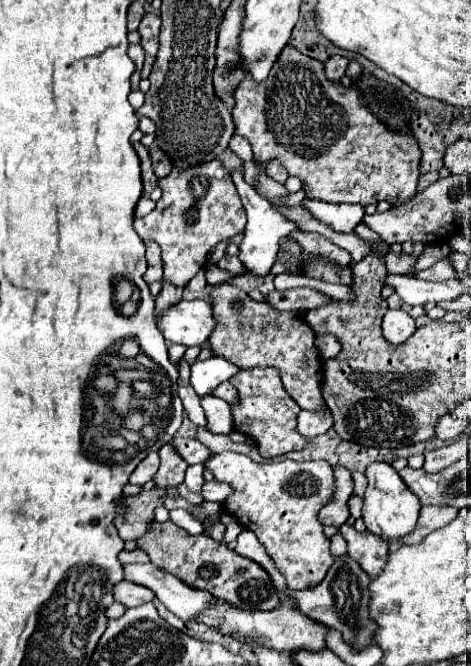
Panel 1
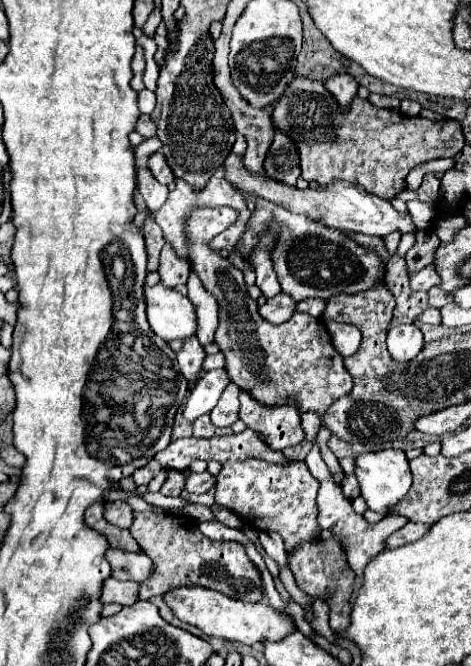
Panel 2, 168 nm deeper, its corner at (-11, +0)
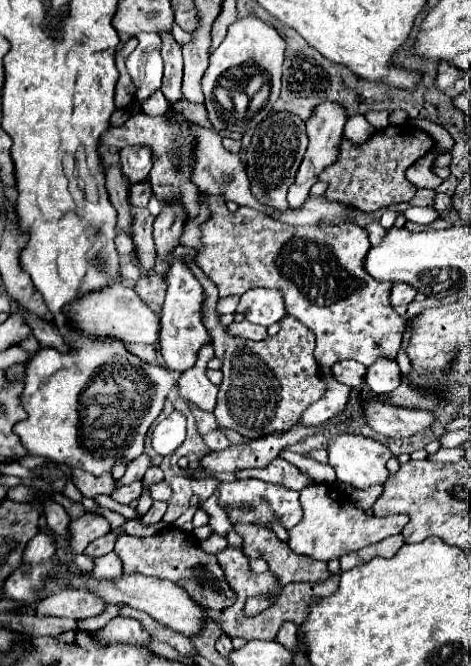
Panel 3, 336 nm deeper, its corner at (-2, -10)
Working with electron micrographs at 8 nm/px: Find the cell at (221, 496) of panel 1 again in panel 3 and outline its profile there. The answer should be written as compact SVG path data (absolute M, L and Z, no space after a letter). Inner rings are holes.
M160 482L156 486L148 488L152 494L152 500L170 500L172 498L172 488L166 482Z

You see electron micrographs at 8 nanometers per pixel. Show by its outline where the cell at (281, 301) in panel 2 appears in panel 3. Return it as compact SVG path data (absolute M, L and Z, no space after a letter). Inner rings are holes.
M232 322L230 326L230 334L240 336L240 338L248 338L248 340L266 340L268 338L268 328L266 326L258 326L252 322Z

